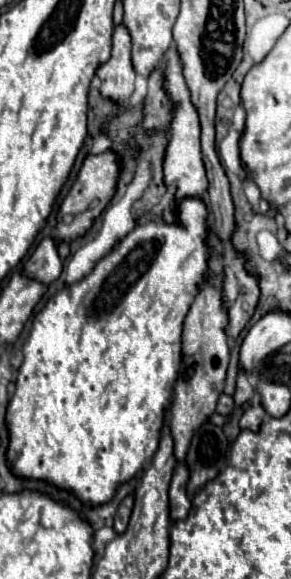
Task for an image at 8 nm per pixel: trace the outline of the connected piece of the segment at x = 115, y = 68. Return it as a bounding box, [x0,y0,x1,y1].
[97,24,135,106]

